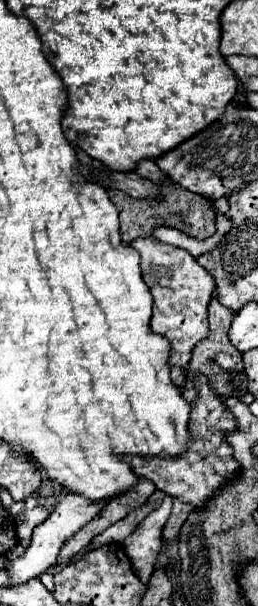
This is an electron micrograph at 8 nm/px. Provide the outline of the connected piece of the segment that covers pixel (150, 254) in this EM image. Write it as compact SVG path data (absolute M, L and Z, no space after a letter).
M145 237L145 239L135 239L131 243L133 249L139 251L141 255L141 271L143 271L143 281L151 289L153 295L153 317L151 317L151 327L149 331L163 335L171 343L171 381L175 385L183 385L183 369L187 369L191 349L195 347L197 341L207 337L209 327L207 327L207 305L209 299L213 297L215 291L215 281L213 277L195 261L193 255L189 255L185 249L173 247L159 243L157 239Z

